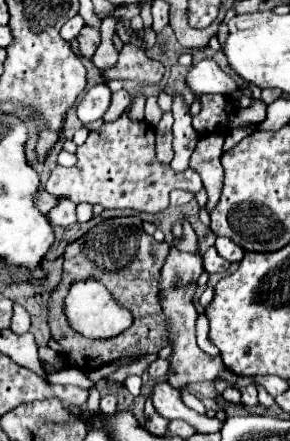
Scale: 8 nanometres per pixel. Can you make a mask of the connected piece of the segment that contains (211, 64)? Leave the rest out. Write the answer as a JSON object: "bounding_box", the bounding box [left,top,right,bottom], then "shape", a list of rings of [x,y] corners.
{"bounding_box":[185,60,237,96],"shape":[[[201,60],[199,64],[193,64],[187,78],[185,78],[189,90],[195,96],[201,94],[225,94],[231,96],[237,90],[237,84],[233,82],[233,78],[229,78],[215,60]]]}

